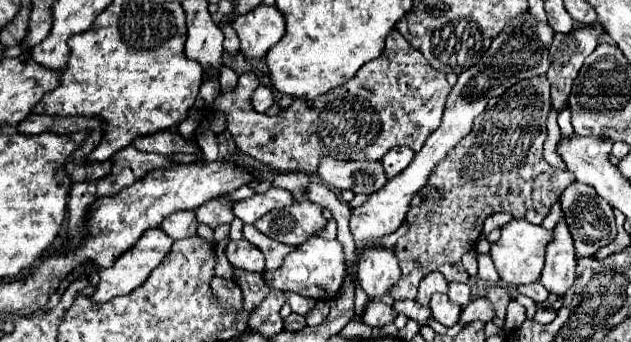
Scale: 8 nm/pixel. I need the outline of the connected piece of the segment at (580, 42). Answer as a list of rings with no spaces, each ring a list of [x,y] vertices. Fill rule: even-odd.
[[[595,23],[591,27],[575,29],[567,35],[563,33],[555,35],[553,45],[549,49],[551,67],[547,71],[547,79],[551,83],[551,103],[557,113],[567,105],[573,81],[579,69],[583,67],[585,57],[591,55],[599,45],[601,33],[603,33],[601,25]]]

